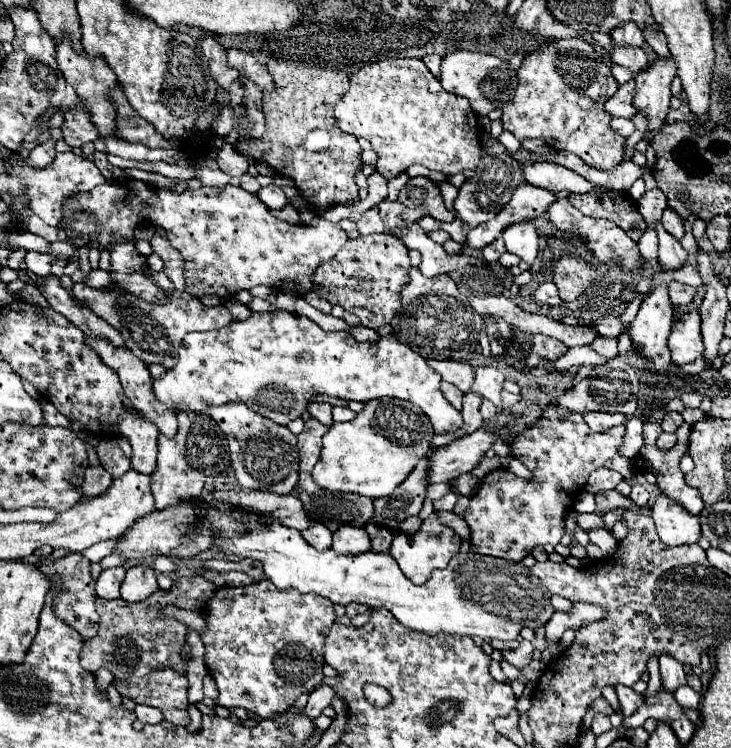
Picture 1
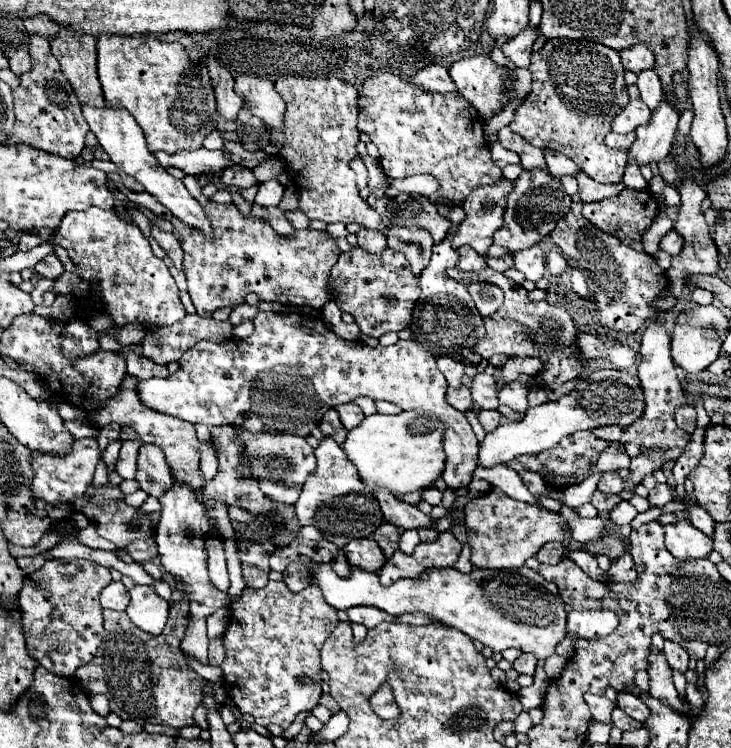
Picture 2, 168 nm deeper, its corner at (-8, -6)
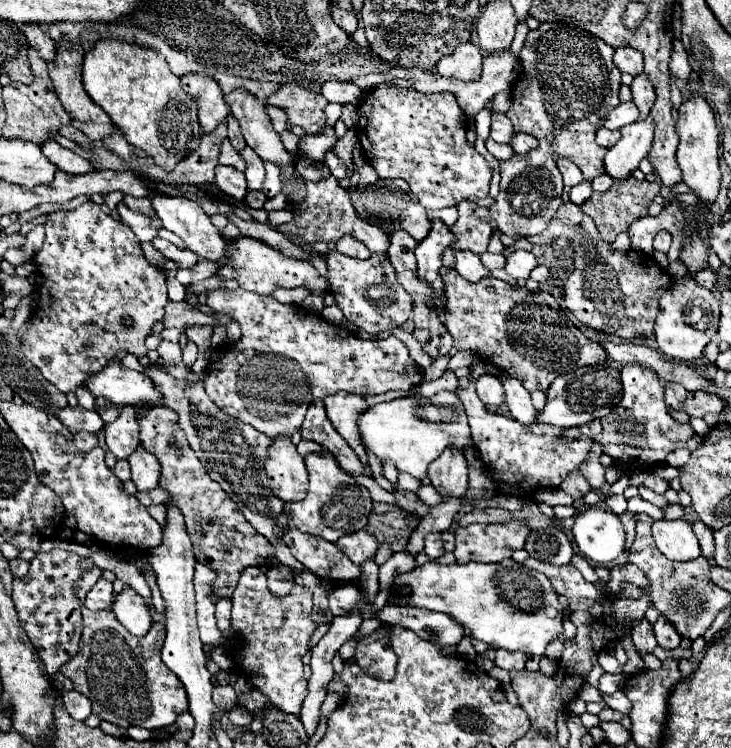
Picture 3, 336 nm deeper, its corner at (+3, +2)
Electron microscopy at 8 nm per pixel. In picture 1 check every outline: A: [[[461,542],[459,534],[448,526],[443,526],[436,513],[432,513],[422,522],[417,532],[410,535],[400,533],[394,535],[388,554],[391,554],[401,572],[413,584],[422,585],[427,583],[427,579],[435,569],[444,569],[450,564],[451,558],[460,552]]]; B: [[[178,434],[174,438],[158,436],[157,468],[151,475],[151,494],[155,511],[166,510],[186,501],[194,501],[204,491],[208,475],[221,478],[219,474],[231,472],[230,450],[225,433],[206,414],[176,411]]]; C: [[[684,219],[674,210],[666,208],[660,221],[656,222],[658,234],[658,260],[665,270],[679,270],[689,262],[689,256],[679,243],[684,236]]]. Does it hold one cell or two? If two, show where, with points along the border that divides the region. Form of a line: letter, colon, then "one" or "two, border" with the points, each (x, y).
A: one
B: one
C: two, border (660, 220), (661, 225), (678, 240)

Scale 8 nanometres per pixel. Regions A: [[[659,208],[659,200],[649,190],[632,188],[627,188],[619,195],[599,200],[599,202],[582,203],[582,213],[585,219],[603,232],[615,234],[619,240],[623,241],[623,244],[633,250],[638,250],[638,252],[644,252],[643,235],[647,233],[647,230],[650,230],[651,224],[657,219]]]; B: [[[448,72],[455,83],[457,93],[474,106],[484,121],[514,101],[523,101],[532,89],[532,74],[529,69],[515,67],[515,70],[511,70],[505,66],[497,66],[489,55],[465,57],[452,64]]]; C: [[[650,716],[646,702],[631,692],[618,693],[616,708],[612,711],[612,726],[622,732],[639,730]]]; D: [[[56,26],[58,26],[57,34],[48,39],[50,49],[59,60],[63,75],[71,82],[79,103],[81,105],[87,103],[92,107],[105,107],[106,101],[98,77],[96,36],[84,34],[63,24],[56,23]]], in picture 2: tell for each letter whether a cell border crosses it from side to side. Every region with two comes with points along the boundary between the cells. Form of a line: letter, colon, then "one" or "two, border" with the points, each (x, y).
A: one
B: one
C: two, border (616, 707), (620, 707), (632, 718), (643, 723)
D: one

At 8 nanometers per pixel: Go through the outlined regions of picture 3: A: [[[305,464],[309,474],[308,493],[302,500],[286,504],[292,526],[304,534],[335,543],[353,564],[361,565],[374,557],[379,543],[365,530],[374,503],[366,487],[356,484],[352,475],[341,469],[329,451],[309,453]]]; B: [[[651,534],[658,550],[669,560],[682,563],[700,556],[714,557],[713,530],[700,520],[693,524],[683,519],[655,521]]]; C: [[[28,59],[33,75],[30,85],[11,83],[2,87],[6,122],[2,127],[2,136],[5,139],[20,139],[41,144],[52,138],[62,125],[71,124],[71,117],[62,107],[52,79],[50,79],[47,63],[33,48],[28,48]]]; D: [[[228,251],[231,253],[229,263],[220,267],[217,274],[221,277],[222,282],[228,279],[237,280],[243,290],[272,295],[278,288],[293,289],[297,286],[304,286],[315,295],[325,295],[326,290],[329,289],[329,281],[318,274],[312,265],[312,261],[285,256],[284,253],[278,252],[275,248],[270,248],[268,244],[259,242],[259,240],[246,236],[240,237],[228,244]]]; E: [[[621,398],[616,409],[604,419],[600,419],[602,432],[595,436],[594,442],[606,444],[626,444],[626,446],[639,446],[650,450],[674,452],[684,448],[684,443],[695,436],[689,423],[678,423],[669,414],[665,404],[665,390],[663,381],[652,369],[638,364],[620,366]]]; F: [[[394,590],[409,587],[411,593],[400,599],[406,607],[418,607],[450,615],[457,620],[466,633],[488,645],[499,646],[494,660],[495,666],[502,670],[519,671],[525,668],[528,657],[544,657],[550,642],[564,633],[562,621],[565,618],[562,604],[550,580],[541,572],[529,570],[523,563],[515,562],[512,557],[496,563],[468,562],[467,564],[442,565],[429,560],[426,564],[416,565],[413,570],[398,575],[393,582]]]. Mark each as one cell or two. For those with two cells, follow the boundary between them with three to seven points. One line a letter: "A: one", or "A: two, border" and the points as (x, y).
A: two, border (364, 529), (362, 528), (343, 535), (335, 543)
B: two, border (692, 524), (691, 528), (698, 540), (701, 555)
C: one
D: one
E: one
F: two, border (499, 648), (521, 650), (528, 656)

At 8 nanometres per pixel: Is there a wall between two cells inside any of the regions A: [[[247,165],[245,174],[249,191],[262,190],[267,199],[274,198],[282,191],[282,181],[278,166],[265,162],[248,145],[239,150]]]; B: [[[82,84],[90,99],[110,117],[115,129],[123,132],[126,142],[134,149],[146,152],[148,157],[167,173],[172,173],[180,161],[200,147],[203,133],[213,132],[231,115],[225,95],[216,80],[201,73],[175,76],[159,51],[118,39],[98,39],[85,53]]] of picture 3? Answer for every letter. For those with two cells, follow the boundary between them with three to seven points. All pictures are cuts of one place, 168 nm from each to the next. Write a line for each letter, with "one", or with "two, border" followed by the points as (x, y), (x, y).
A: two, border (265, 162), (264, 176), (261, 189)
B: two, border (180, 77), (180, 87), (195, 101), (197, 122), (203, 132)

